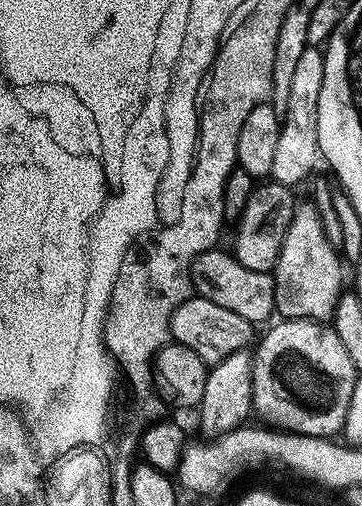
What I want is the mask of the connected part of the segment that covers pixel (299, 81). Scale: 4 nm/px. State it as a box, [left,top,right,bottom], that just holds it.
[270,47,325,186]

